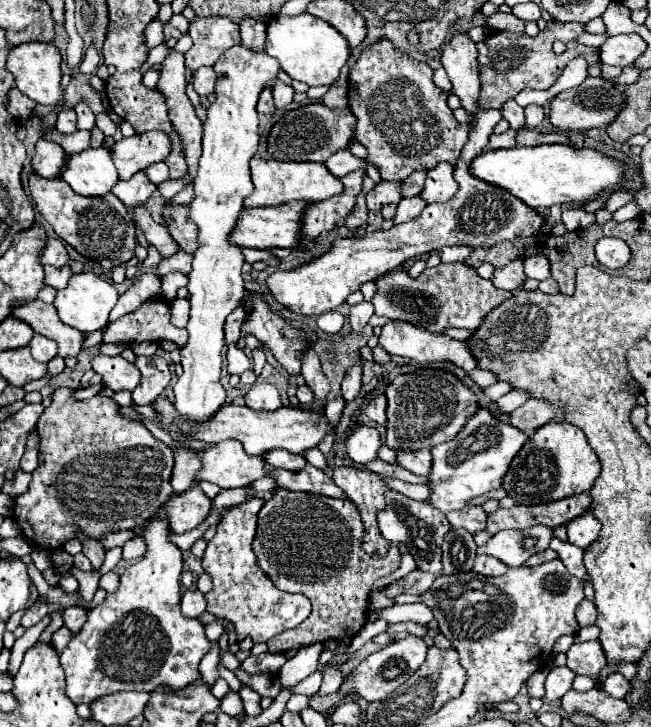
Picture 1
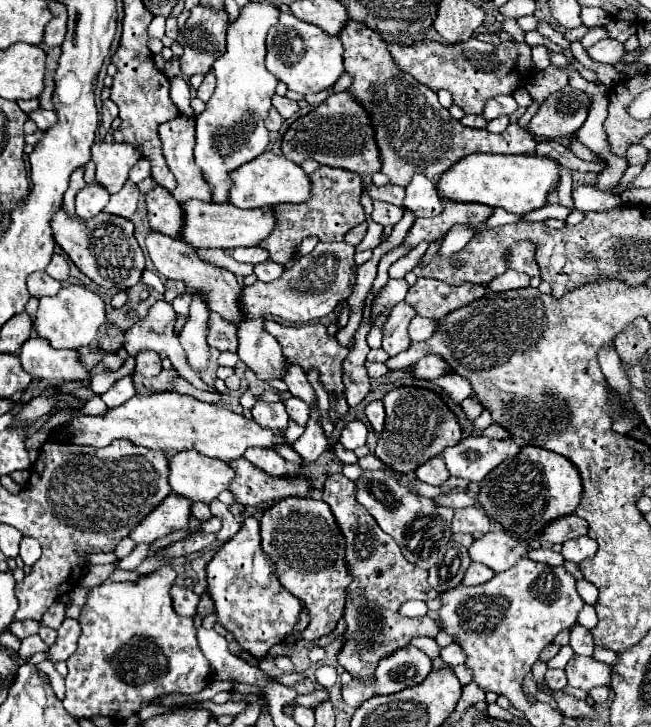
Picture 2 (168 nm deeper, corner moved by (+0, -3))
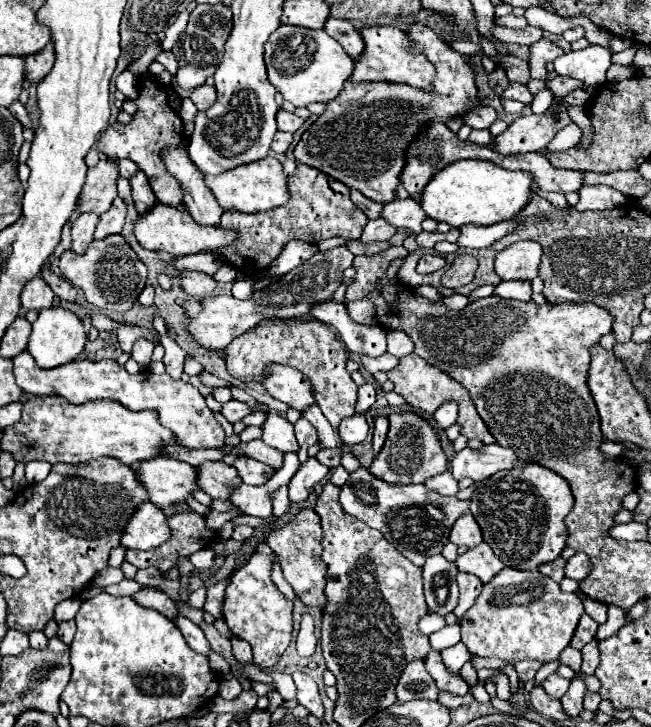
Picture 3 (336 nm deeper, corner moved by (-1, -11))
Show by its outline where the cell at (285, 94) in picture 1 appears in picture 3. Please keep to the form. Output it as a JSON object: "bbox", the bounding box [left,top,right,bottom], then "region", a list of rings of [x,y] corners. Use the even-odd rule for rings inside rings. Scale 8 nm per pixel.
{"bbox":[276,107,304,133],"region":[[[282,107],[278,109],[276,121],[278,121],[278,129],[280,131],[290,131],[290,133],[296,133],[302,127],[302,123],[304,123],[296,113],[288,113]]]}

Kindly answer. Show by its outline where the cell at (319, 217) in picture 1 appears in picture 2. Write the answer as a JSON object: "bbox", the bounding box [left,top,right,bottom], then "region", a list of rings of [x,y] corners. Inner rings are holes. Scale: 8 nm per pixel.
{"bbox":[259,167,365,263],"region":[[[319,167],[317,171],[309,173],[311,179],[311,199],[307,203],[299,205],[279,205],[273,207],[275,213],[275,231],[259,243],[263,247],[271,261],[277,263],[287,263],[295,251],[295,247],[305,239],[305,237],[319,237],[319,241],[343,241],[345,233],[359,223],[365,221],[365,211],[361,207],[361,187],[363,179],[359,179],[357,173],[345,171],[345,169],[335,169],[335,167]]]}

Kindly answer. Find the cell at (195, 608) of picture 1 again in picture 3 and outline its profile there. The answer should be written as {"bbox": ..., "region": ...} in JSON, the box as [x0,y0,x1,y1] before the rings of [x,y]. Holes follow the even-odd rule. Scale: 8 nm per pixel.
{"bbox":[134,587,180,619],"region":[[[144,587],[140,593],[134,595],[134,599],[140,603],[140,605],[146,605],[146,607],[152,607],[156,611],[160,611],[162,615],[166,615],[168,619],[176,619],[180,613],[178,613],[178,603],[172,601],[162,589],[158,587]]]}

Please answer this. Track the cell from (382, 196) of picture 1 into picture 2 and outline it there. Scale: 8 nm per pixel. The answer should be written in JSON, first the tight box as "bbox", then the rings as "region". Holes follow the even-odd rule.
{"bbox":[371,201,403,227],"region":[[[375,201],[373,203],[373,213],[371,213],[371,219],[375,221],[375,223],[379,223],[379,225],[383,225],[383,227],[387,227],[387,225],[397,225],[399,221],[401,221],[401,217],[403,217],[403,209],[401,207],[395,207],[395,205],[391,205],[391,203],[383,203],[383,201]]]}

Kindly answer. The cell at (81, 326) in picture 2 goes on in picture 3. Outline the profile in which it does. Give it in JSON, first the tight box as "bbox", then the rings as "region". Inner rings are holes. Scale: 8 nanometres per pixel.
{"bbox":[28,307,86,367],"region":[[[50,307],[40,311],[38,319],[32,325],[32,335],[28,341],[28,351],[30,355],[36,359],[38,367],[58,367],[64,365],[68,361],[74,361],[86,345],[86,331],[82,325],[82,319],[72,313],[70,309],[62,309],[62,307]]]}

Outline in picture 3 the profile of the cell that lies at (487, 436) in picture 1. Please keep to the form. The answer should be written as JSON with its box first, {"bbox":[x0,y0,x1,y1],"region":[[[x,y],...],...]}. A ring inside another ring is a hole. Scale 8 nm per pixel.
{"bbox":[450,443,516,481],"region":[[[492,443],[484,445],[480,451],[470,447],[458,451],[450,463],[450,471],[456,481],[464,477],[472,481],[484,481],[502,469],[512,469],[514,465],[516,465],[514,451],[498,443]]]}

